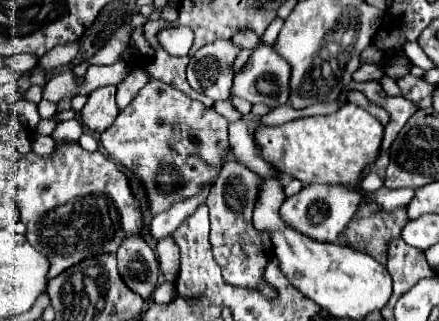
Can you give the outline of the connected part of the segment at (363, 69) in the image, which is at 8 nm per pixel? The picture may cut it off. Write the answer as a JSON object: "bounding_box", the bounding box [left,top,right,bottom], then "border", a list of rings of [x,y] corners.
{"bounding_box":[352,64,384,80],"border":[[[363,64],[353,73],[352,79],[353,80],[376,80],[384,75],[384,69],[382,71],[381,68],[378,68],[375,64]]]}

